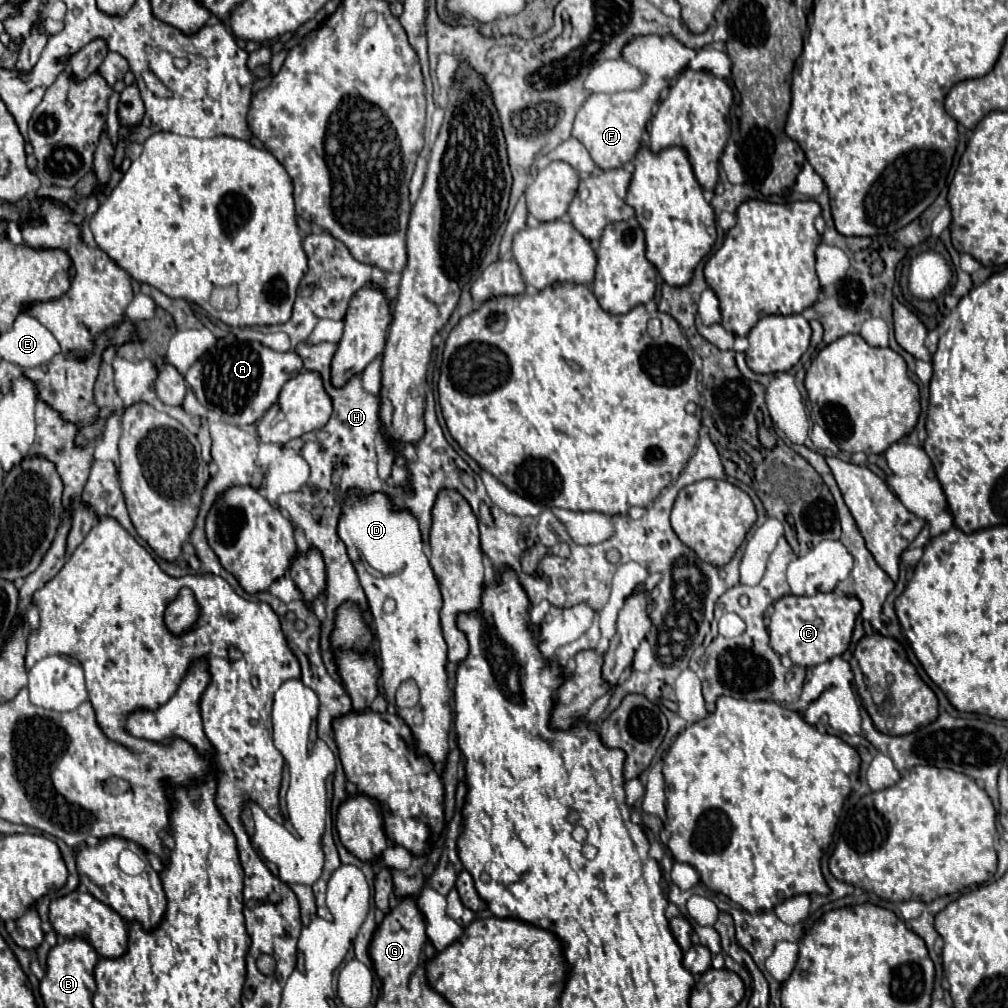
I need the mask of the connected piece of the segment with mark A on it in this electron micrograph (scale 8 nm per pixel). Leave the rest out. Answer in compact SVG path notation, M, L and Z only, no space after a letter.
M219 341L187 371L185 379L195 389L199 403L231 425L253 425L277 401L281 387L303 369L295 351L277 353L259 341Z

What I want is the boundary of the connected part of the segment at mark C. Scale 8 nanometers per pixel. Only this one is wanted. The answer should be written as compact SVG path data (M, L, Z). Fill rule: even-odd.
M835 591L817 593L813 597L785 595L775 601L775 611L769 617L769 639L775 653L789 657L795 665L811 667L819 665L835 655L847 651L853 635L855 619L861 611L857 597L841 597Z

